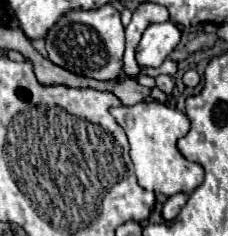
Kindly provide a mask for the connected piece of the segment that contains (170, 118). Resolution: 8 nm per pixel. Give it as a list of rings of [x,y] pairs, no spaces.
[[[142,101],[132,107],[120,105],[110,109],[110,113],[130,141],[130,159],[134,163],[140,187],[172,197],[176,193],[192,193],[204,181],[202,165],[188,161],[176,149],[176,141],[190,131],[190,121],[184,113],[170,109],[158,101]]]

